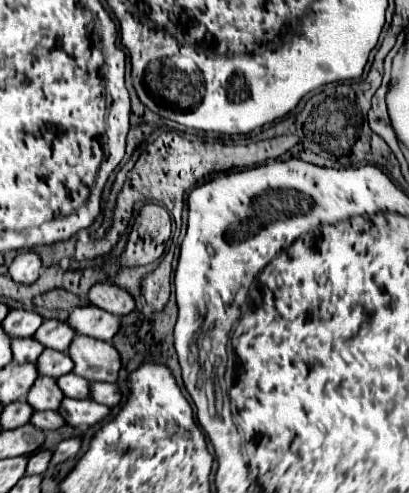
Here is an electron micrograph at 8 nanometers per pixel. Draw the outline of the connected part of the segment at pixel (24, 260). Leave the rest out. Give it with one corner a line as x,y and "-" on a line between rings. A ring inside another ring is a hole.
25,251
25,253
19,253
13,263
9,265
9,275
15,283
23,283
23,285
31,285
39,279
41,275
41,259
31,253
31,251

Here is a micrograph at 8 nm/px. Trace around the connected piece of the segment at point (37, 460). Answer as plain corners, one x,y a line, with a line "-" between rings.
39,451
39,453
31,455
27,461
27,475
41,475
47,469
49,459
51,459
49,451

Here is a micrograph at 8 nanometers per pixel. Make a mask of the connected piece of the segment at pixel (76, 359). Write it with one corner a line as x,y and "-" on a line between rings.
75,335
67,353
73,361
73,373
87,379
89,383
117,381
121,361
119,361
119,353
113,347
113,343
93,341
91,337

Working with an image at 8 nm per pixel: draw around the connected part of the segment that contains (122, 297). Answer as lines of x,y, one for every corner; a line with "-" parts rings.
95,283
89,291
89,303
117,317
123,317
135,309
133,297
125,289
109,283

